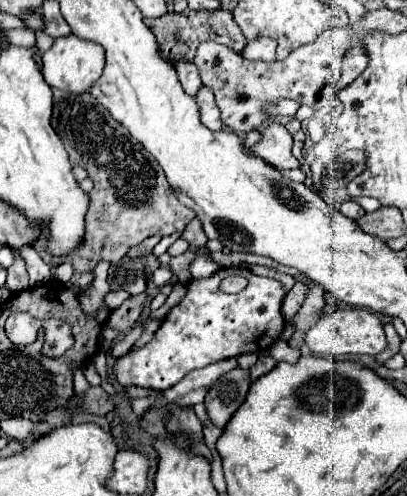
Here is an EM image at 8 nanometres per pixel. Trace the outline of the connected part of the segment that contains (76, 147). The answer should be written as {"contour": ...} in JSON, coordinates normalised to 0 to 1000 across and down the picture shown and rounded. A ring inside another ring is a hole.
{"contour":[[[133,183],[128,256],[147,272],[172,329],[206,337],[231,377],[216,389],[221,413],[211,425],[211,466],[197,498],[162,514],[128,518],[113,502],[113,466],[84,494],[123,538],[172,526],[182,546],[226,550],[246,526],[280,534],[314,510],[314,502],[344,494],[359,478],[423,474],[428,466],[447,466],[477,442],[477,425],[457,421],[432,401],[378,317],[369,317],[369,308],[359,308],[349,292],[339,292],[339,284],[329,284],[329,276],[319,276],[221,188],[172,192],[167,200],[162,188]]]}

